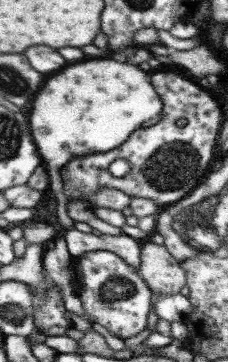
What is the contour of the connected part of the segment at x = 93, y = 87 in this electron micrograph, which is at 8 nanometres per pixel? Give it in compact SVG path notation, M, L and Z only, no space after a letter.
M87 60L65 68L45 82L25 112L37 152L48 171L49 188L56 201L56 218L64 231L74 229L74 220L67 213L69 198L65 196L61 175L63 166L76 157L116 149L133 130L159 116L161 108L161 98L147 80L147 74L133 64Z

